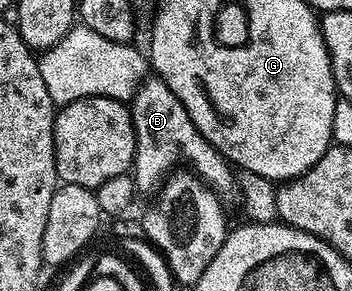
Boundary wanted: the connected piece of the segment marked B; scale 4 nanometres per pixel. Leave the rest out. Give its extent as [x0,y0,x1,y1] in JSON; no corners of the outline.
[128,77,238,197]

